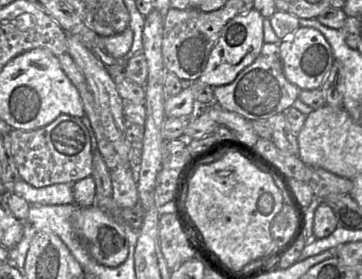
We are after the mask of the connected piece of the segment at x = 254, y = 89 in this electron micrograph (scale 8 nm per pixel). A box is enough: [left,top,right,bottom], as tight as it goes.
[214,43,300,121]

